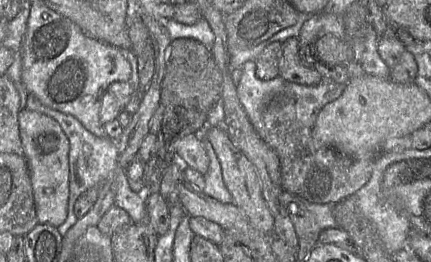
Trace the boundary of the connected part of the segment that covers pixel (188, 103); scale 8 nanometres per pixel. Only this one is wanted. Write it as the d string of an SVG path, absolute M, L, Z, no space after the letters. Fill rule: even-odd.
M177 38L172 40L166 50L166 68L161 90L160 102L165 107L164 118L161 131L157 134L158 142L154 153L146 162L147 195L159 191L159 183L164 169L171 161L177 158L175 156L175 144L186 135L195 133L198 130L204 130L210 124L210 113L222 98L222 93L222 75L216 66L212 51L201 42L192 38Z

